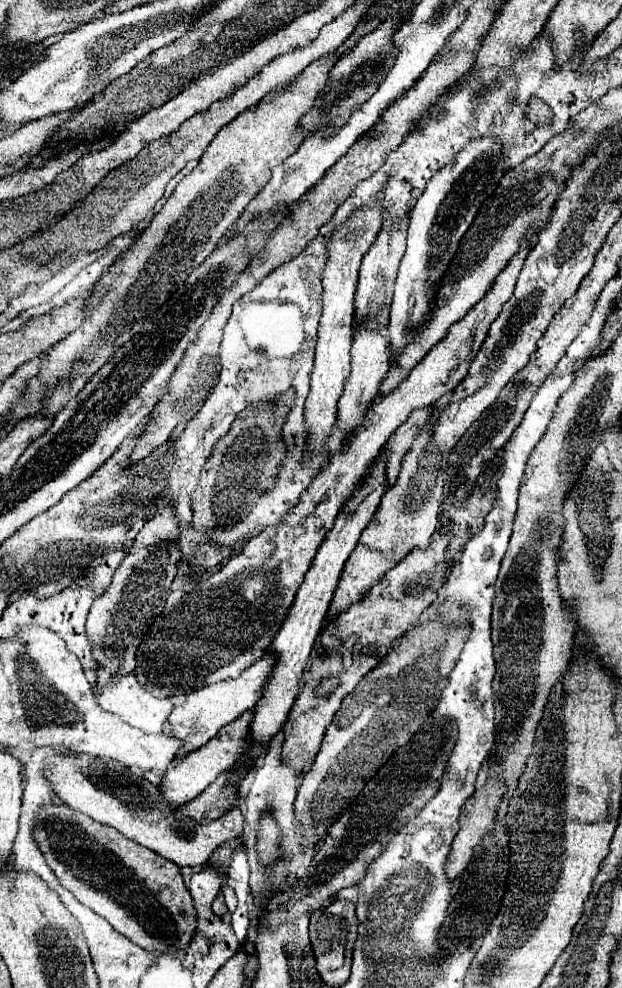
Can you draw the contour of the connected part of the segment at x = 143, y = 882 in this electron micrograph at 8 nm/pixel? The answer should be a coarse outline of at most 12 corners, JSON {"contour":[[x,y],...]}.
{"contour":[[57,802],[35,816],[61,886],[143,950],[197,930],[179,866]]}

